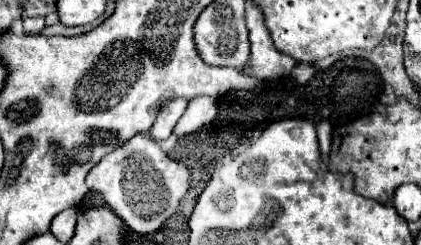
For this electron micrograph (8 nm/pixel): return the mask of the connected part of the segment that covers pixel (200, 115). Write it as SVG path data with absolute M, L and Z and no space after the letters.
M196 96L188 102L184 116L178 120L174 134L184 136L196 132L200 126L210 124L216 116L216 100L210 96Z

